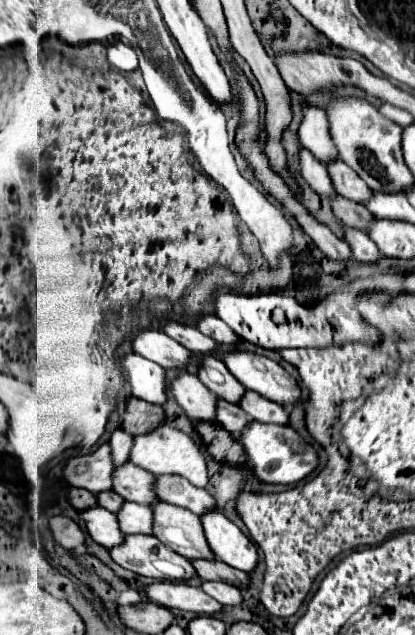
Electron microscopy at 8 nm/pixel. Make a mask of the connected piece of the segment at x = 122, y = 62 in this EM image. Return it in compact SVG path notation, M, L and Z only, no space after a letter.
M117 41L109 47L107 57L109 57L109 63L115 65L119 71L133 71L139 67L135 49L131 49L129 45L123 45L121 41Z

